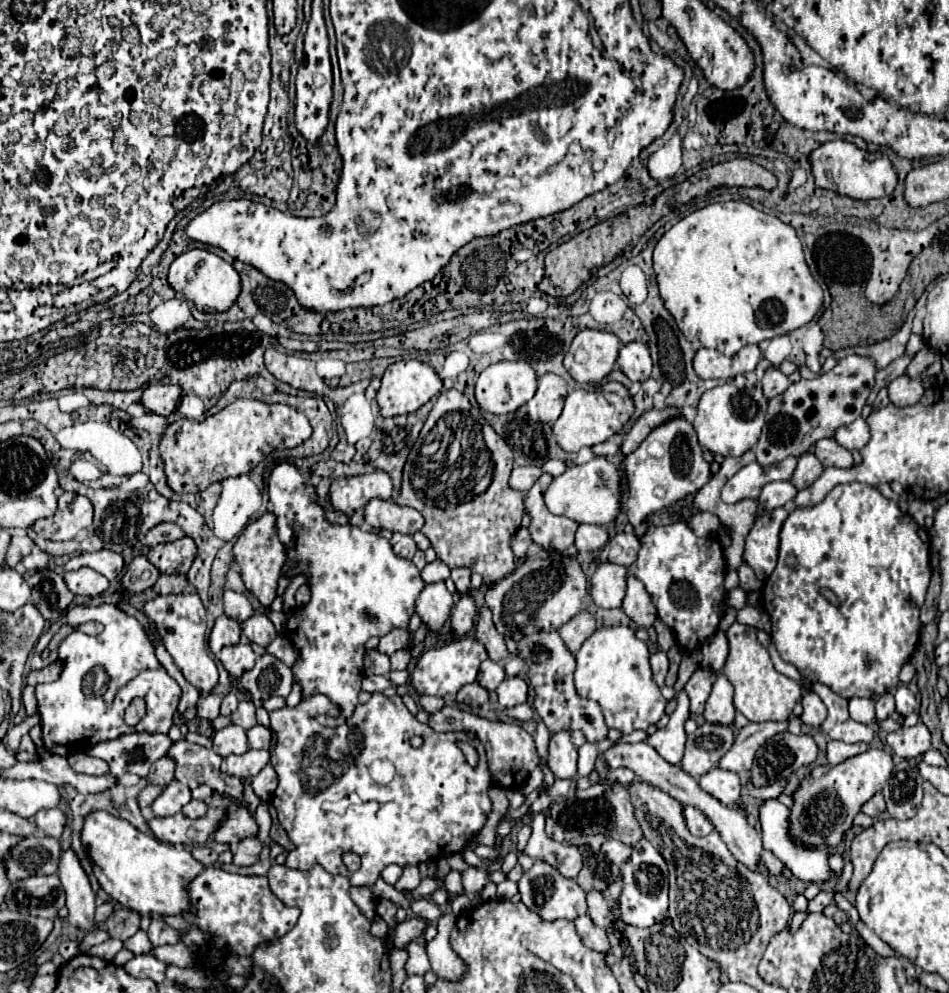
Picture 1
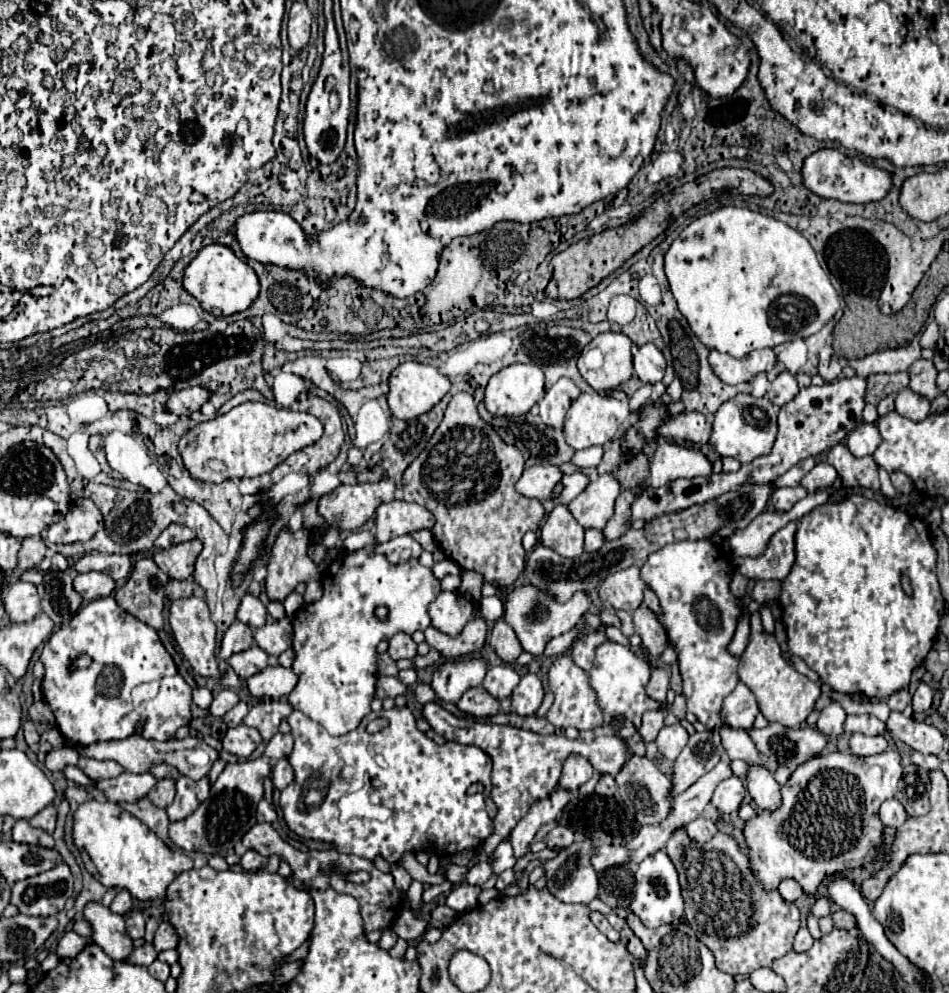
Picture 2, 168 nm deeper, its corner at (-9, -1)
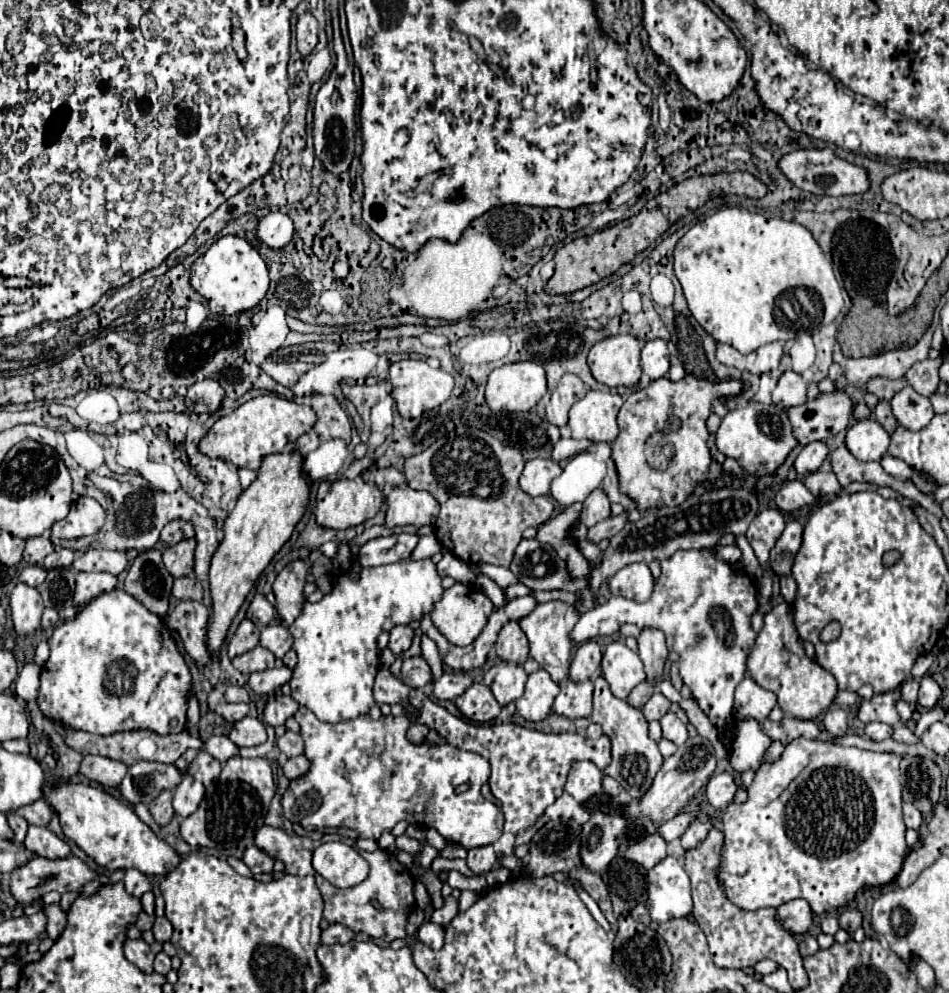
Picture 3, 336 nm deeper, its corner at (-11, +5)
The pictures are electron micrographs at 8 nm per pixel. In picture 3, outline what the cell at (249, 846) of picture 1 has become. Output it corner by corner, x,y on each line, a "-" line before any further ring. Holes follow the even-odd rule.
251,846
245,850
243,862
253,870
253,872
273,872
273,858
269,854
265,854
263,850
259,850
257,846

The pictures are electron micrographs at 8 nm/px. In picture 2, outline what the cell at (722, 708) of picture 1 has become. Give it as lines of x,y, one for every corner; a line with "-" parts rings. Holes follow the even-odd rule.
739,682
735,686
735,690
723,700
721,720
723,720
723,724
727,724
731,728
749,730
753,726
757,712
759,712
759,708
757,708
755,696
743,682

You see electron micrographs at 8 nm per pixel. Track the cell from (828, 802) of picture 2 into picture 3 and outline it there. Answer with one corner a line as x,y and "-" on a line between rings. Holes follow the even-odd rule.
795,738
785,746
781,756
773,762
763,762
755,774
753,784
747,788
747,802
743,804
729,804
723,810
723,834
725,834
725,844
721,848
721,864
719,864
719,882
727,894
727,898
743,908
743,910
757,910
757,908
779,908
781,904
803,898
809,902
811,910
815,914
823,914
829,910
837,910
851,902
857,894
857,890
865,886
883,886
889,884
897,878
905,854
907,854
907,844
905,844
905,824
903,824
903,812
901,812
901,782
899,782
899,762
901,758
897,754
889,752
871,752
871,750
861,750
855,746
837,746
821,740
809,740
809,738

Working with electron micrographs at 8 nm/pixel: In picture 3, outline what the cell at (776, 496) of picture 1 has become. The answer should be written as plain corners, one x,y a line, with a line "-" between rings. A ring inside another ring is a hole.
791,480
781,486
781,490
775,494
775,504
781,512
793,512
803,506
813,504
817,498
805,488
801,480

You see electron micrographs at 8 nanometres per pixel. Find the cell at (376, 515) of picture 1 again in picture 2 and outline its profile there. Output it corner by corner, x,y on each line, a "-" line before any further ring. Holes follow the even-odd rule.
393,500
377,508
377,518
375,518
377,534
375,536
379,542
387,542
395,536
411,534
417,530
429,530
433,528
433,524
435,524
433,514
427,508
415,502

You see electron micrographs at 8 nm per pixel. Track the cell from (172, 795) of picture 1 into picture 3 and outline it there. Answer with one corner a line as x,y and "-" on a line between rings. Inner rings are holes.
185,774
183,782
175,788
175,794
173,794
173,808
175,808
175,814
179,814
181,818
187,818
189,814
193,814
199,806
199,802
203,800
203,794
205,794
205,786
197,780
193,780
193,776

